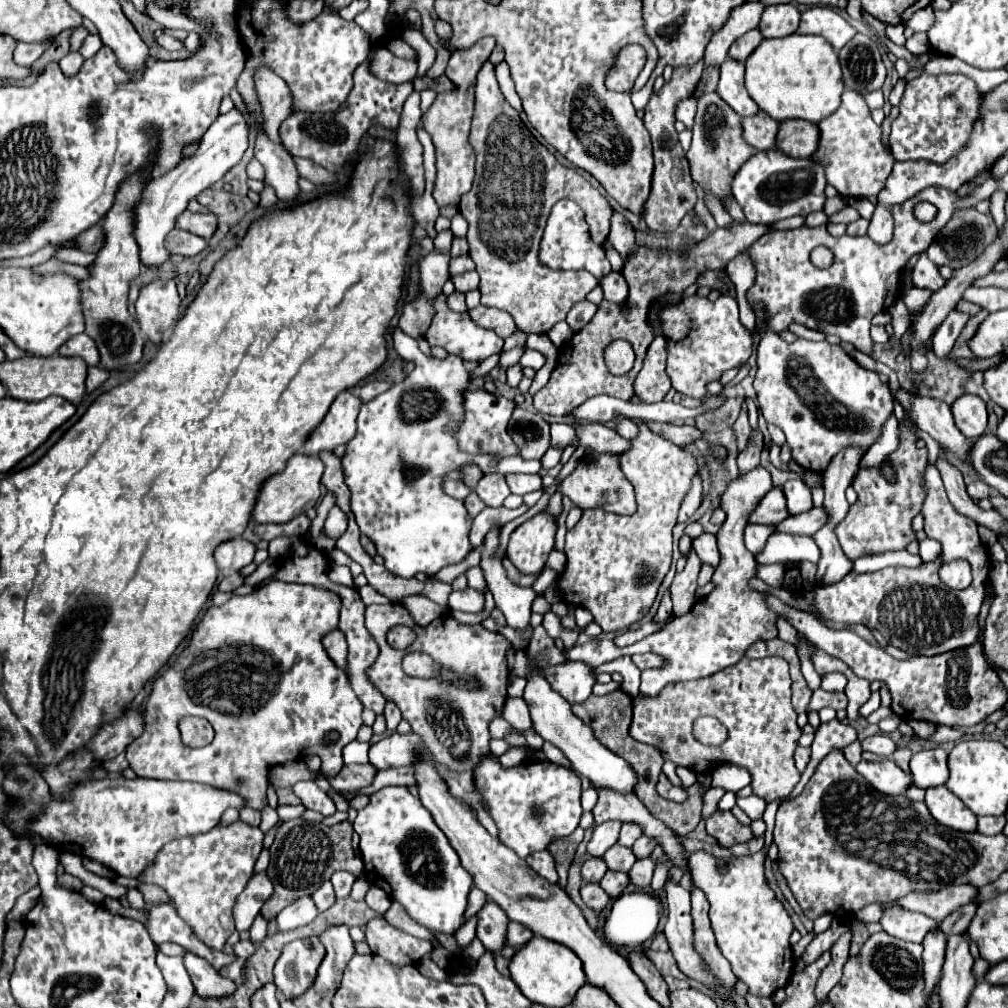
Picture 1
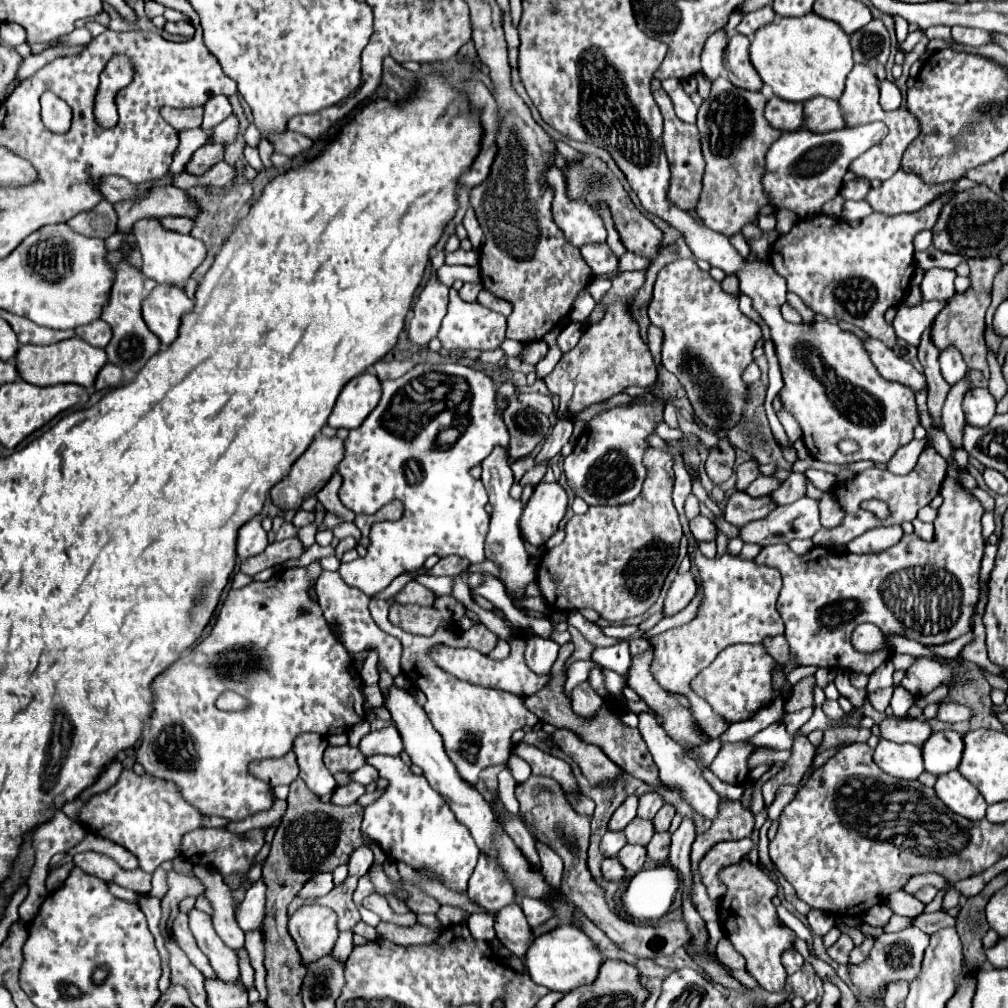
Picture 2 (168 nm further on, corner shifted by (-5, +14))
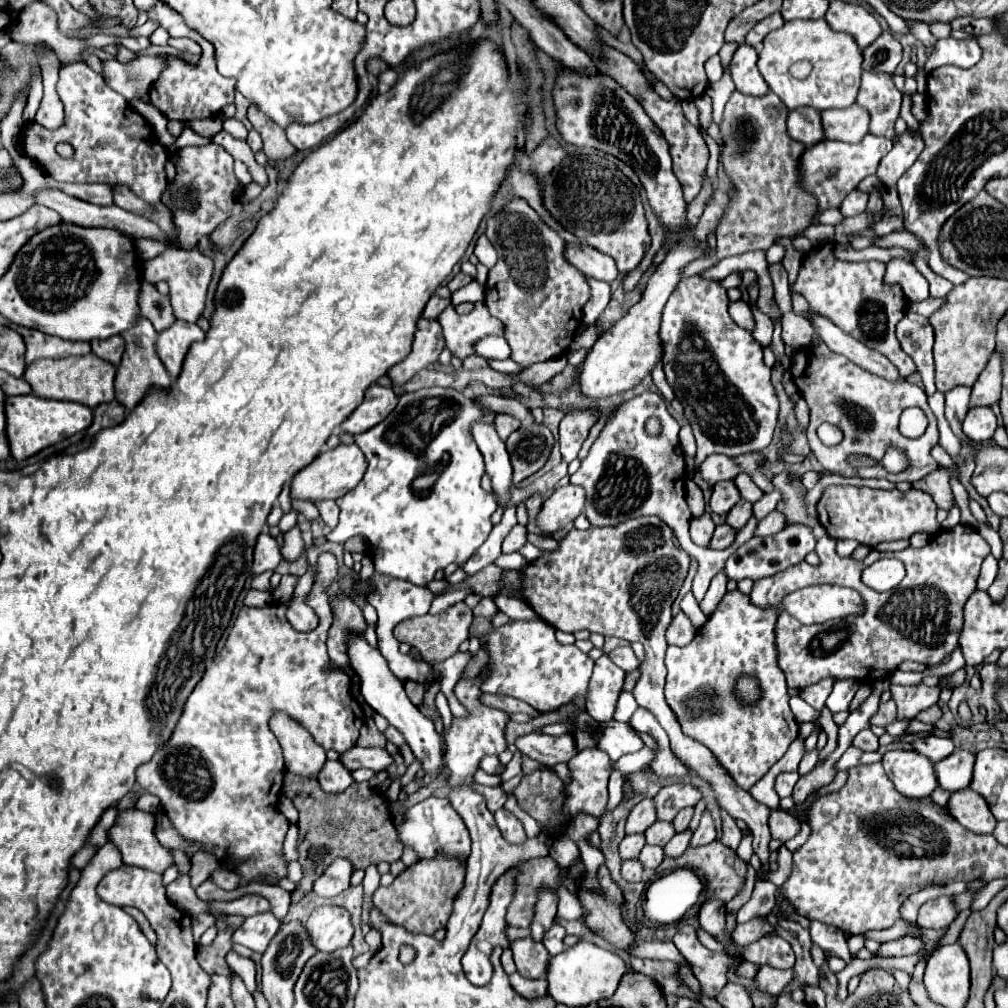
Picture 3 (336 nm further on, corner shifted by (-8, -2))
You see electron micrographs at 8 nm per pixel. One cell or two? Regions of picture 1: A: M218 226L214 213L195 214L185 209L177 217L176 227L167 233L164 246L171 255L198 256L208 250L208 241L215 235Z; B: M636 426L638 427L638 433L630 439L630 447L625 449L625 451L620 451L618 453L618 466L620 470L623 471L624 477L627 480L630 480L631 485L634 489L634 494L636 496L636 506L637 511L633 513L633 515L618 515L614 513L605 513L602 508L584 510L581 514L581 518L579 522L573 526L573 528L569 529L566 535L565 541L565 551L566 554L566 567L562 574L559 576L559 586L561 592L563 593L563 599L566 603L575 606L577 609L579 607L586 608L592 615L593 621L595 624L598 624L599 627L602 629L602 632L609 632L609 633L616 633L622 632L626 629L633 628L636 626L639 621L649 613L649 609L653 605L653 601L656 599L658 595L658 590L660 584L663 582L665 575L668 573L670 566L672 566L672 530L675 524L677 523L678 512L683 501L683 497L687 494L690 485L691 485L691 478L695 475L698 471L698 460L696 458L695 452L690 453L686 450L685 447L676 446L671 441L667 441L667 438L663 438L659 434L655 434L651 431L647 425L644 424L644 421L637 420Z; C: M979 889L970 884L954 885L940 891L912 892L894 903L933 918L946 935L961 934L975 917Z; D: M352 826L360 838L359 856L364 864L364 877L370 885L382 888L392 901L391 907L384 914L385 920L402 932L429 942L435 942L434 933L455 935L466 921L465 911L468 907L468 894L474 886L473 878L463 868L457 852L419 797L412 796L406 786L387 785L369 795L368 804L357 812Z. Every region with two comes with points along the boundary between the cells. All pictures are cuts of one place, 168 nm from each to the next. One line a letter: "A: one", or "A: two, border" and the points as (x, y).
A: two, border (175, 227), (195, 233), (207, 241)
B: one
C: two, border (976, 904), (969, 902), (959, 906), (939, 924)
D: two, border (392, 902), (396, 901), (410, 917), (433, 933)

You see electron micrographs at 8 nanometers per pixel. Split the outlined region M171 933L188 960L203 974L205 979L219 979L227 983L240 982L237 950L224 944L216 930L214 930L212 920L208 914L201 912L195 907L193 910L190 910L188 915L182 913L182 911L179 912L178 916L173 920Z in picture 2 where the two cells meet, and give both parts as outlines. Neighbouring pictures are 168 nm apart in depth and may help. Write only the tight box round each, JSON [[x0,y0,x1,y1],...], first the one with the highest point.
[[187,907,241,983],[171,911,217,979]]

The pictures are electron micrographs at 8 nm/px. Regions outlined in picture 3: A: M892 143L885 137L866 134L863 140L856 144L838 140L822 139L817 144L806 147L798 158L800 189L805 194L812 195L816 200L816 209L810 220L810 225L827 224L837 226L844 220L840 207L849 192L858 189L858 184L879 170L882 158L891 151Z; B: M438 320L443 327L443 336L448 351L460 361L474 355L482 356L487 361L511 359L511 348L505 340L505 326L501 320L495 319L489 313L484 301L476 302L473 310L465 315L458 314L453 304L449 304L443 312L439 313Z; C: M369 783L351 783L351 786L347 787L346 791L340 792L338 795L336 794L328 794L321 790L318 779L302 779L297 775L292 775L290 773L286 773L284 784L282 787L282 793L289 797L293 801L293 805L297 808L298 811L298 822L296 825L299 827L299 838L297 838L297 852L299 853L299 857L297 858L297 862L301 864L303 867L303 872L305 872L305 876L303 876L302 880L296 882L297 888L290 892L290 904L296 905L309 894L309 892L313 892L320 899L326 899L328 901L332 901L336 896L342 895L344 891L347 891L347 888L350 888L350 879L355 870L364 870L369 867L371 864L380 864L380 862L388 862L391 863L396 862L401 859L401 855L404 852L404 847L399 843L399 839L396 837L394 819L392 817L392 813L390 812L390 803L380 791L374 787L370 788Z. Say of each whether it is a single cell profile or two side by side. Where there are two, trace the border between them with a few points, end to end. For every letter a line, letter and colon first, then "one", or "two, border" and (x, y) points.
A: two, border (839, 209), (837, 207), (826, 209), (819, 216), (820, 223)
B: two, border (504, 337), (494, 334), (487, 335), (476, 345), (476, 354)
C: two, border (354, 870), (345, 858), (337, 858), (313, 883), (312, 891)

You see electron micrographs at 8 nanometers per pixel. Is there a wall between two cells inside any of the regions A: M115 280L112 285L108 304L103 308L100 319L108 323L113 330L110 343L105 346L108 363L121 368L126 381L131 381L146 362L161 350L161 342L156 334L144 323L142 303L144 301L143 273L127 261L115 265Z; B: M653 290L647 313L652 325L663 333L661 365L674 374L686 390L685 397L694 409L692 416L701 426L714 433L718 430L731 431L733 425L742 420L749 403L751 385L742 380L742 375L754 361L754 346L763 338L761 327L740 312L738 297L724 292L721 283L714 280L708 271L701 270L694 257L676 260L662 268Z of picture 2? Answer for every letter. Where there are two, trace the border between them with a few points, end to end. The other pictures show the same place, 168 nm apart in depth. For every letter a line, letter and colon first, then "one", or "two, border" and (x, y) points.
A: one
B: one

